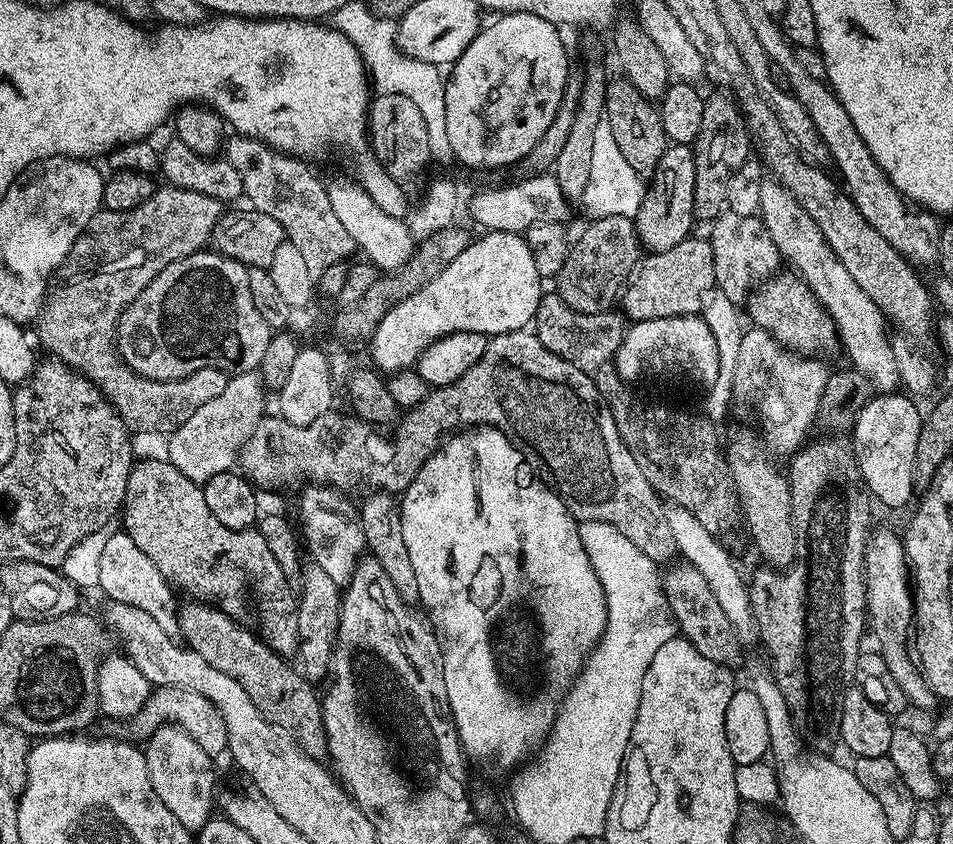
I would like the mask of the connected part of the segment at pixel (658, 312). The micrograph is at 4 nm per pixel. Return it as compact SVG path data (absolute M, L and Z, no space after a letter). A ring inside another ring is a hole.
M689 238L670 250L645 255L623 287L618 304L629 321L694 316L716 288L714 254L707 239Z

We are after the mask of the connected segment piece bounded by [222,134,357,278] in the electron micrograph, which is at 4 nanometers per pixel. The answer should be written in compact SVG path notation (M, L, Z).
M239 134L227 137L222 156L242 174L244 196L252 203L249 205L257 212L270 214L270 218L282 226L287 243L298 246L312 277L320 277L334 263L345 263L349 259L347 256L357 251L350 233L334 215L325 181L312 173L307 159L277 152L261 140Z

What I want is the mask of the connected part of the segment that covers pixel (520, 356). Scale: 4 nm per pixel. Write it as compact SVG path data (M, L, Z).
M521 330L491 337L486 346L486 354L482 354L482 358L478 358L478 362L474 362L474 366L470 366L470 370L466 370L466 374L462 374L458 382L450 382L444 388L432 388L423 402L401 415L395 425L396 433L392 440L387 440L380 433L383 431L354 414L343 416L336 411L330 410L314 418L314 422L304 428L286 422L279 414L265 415L246 443L240 446L239 471L260 490L292 488L295 484L304 486L311 482L339 488L345 494L352 494L355 488L403 494L410 482L414 482L418 470L422 470L422 466L440 449L446 438L465 426L487 426L496 428L513 441L519 442L544 463L544 468L548 471L547 483L555 488L577 521L593 520L614 526L658 566L677 559L676 543L670 525L666 522L665 505L650 482L646 482L646 474L642 474L638 462L634 462L634 454L630 454L626 442L622 442L622 434L614 422L614 414L610 414L608 404L600 398L592 379L582 374L578 366L546 350L535 331Z

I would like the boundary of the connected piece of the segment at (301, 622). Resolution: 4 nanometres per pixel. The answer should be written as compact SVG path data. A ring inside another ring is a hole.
M308 562L301 567L298 577L298 660L304 663L302 672L309 678L329 675L340 621L341 595L341 585L336 584L334 578L322 570L322 566Z

